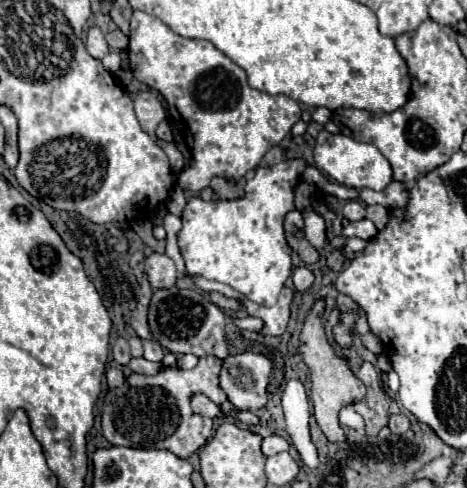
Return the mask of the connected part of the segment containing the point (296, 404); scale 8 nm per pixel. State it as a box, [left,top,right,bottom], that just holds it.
[282,381,320,469]

